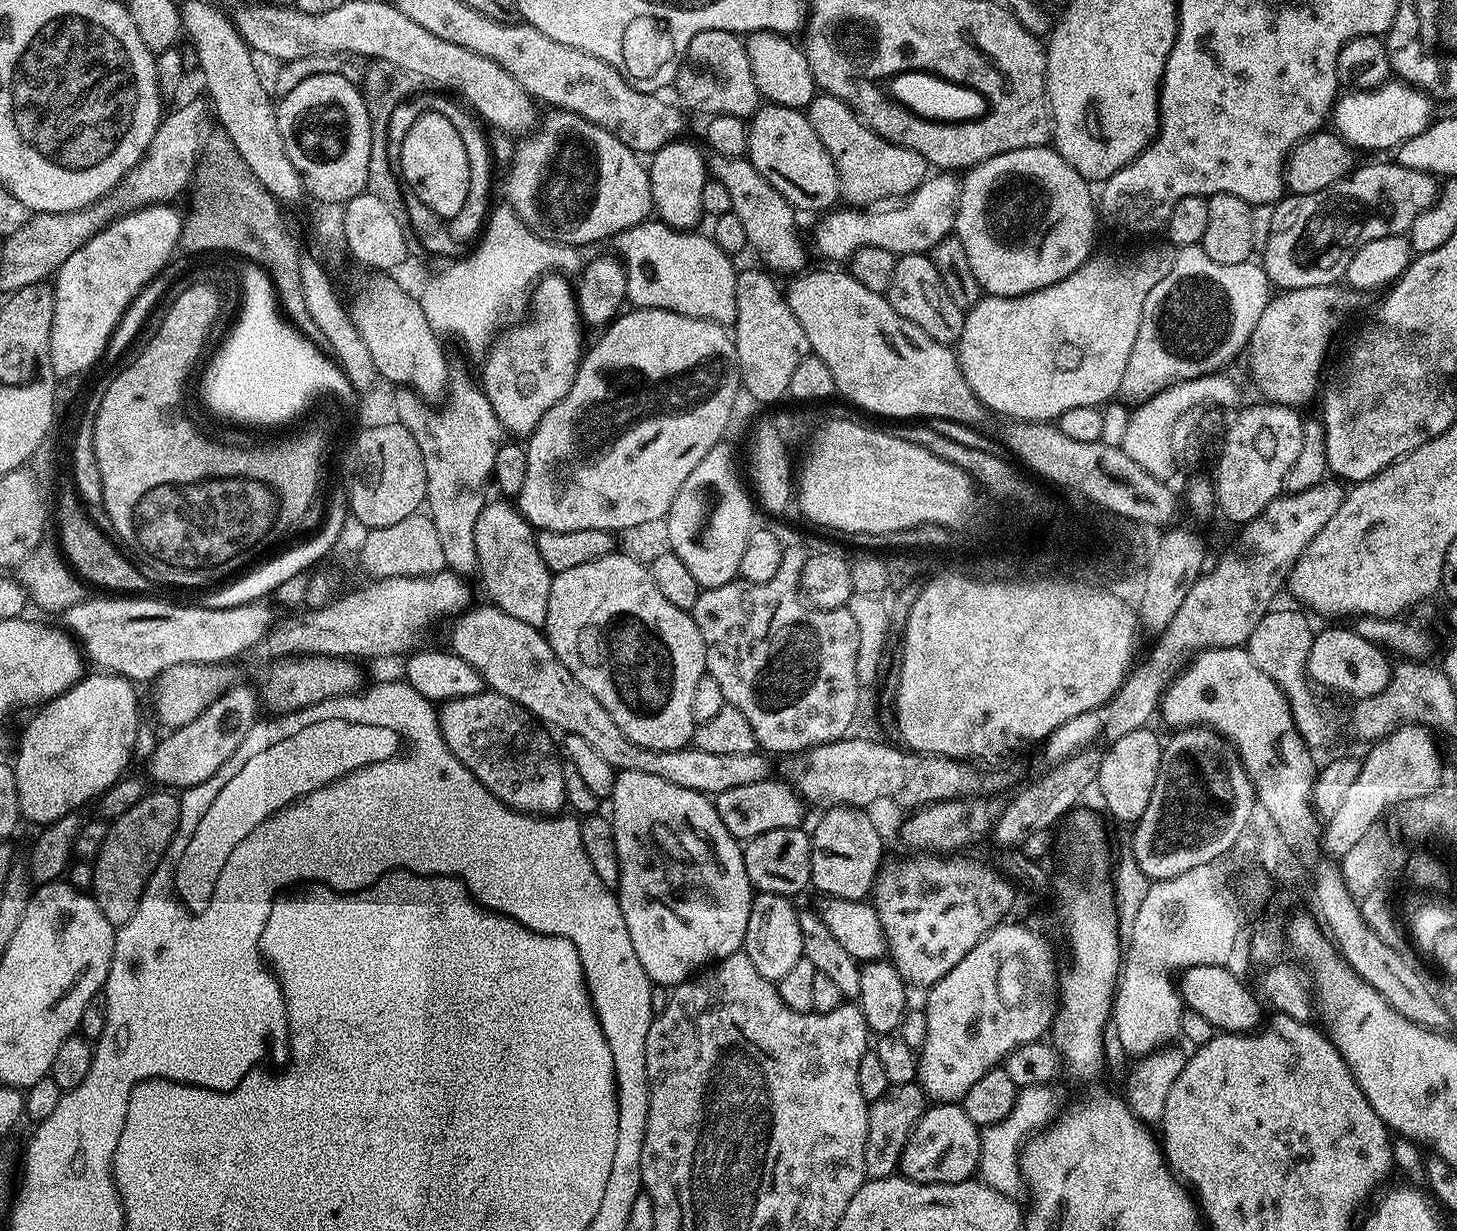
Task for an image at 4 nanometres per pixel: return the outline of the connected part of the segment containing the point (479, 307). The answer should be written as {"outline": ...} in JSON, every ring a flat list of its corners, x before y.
{"outline":[[511,206,503,207,493,207,489,211,486,227,475,247,445,263,448,265,437,276,430,277,418,293,422,314,426,314,426,322,430,322,436,335,441,338,453,336,477,358,487,353,501,330,515,325,529,311,532,289,541,276,576,274,582,267,575,247,556,244,534,234]]}

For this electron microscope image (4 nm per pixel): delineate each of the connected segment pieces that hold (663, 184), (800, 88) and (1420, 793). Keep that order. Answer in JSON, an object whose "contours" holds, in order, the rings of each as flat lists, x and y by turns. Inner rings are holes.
{"contours":[[[684,139,668,141,666,146,651,153,652,164,647,165,655,215,659,223,669,224,679,232,695,229,696,223,705,219,702,210,702,186,710,178,705,153,700,153,690,141]],[[750,32,744,40,746,58,750,58,750,74,754,74,754,86,767,103,787,108,807,109,808,103,818,95,814,74,806,54,795,39,779,32]],[[1402,723,1399,727,1375,741,1372,748,1360,760,1358,778,1346,790,1342,806,1333,816,1327,817,1322,828,1323,855,1339,858,1345,856,1362,834,1370,830,1379,820,1380,815,1387,813,1396,804,1406,799,1422,798,1433,795,1440,784,1440,752,1431,740,1429,729,1415,723]]]}

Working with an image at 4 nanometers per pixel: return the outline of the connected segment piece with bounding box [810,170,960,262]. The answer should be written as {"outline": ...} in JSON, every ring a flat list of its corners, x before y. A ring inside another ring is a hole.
{"outline":[[951,171,929,175,909,196,897,199,887,206,844,206,841,212,829,211,821,215,810,244,820,256,828,260,847,262,852,255,866,246,882,246,882,250,895,252,897,257,915,252,931,253,942,238,956,226,956,204,960,201,960,180]]}

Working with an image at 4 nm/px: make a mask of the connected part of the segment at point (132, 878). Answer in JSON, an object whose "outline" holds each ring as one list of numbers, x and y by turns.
{"outline":[[152,790,136,805,131,806,130,810,126,810,124,814,109,823,106,840,92,864,92,887,90,889,91,895,96,897,102,914,106,914,106,922,114,926,130,922,134,910,138,910,138,902,146,890,148,879,152,876,160,859,166,854,166,850,172,845,179,821,180,796,172,790]]}

